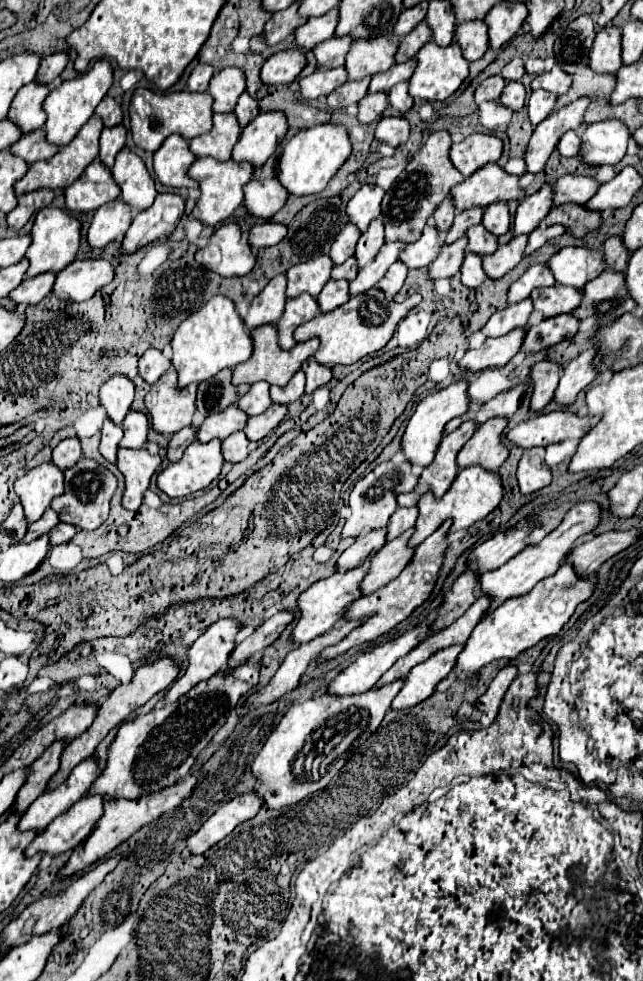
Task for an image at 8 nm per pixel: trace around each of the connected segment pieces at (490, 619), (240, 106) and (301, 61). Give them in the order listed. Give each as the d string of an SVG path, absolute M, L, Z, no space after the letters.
M564 564L556 570L556 574L536 584L536 588L528 592L528 596L506 600L500 608L496 608L496 612L488 614L478 622L478 626L470 634L468 642L464 644L464 650L456 660L456 666L452 670L454 676L458 680L472 680L490 662L500 658L512 660L526 648L538 644L542 638L558 634L562 626L568 622L568 618L574 614L574 608L590 598L594 584L596 584L596 574L588 578L580 578L574 574L574 568L570 564Z
M246 92L240 96L240 100L238 100L238 104L236 104L236 108L234 108L234 114L236 114L236 118L238 118L238 124L240 124L240 128L244 128L256 114L258 114L260 110L258 110L258 104L256 104L256 100L254 98L250 98Z
M284 50L270 56L262 66L262 82L272 84L290 84L306 66L306 58L300 50Z

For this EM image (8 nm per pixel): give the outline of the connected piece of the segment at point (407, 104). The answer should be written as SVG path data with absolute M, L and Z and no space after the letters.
M396 84L390 92L388 92L388 102L394 110L398 110L400 114L406 114L412 108L412 98L408 96L408 84Z

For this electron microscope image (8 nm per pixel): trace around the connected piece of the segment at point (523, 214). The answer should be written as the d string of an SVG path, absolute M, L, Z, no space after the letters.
M544 184L536 194L526 196L516 210L514 216L514 236L516 234L530 234L540 222L546 218L554 204L554 188L552 184Z

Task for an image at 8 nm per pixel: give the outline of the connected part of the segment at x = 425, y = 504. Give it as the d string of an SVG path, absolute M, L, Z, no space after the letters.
M480 466L460 470L456 480L452 482L450 490L440 500L436 500L432 494L426 494L424 498L420 498L420 502L418 502L420 514L418 514L418 520L414 524L414 534L408 540L408 548L412 548L412 546L416 548L428 534L432 534L448 518L454 520L450 532L470 528L474 522L486 518L500 504L500 498L502 498L502 482L500 482L500 476L496 472L486 472Z

